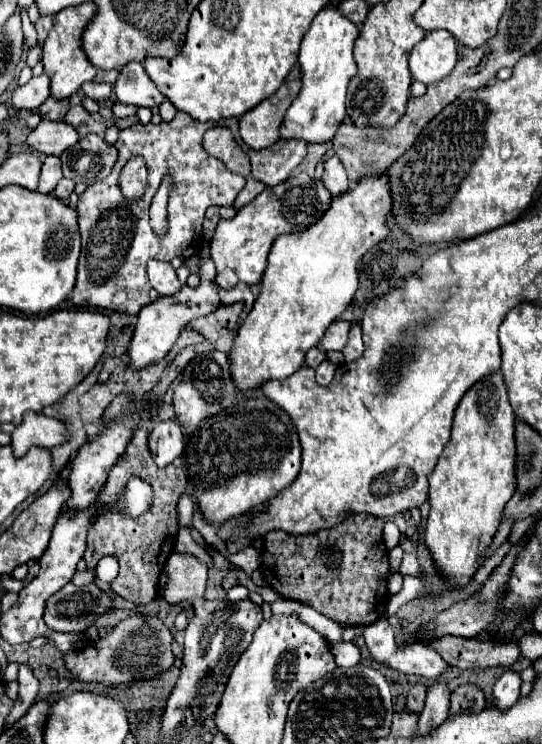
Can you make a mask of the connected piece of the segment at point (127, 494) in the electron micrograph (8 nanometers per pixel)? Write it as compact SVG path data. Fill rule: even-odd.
M131 476L127 486L125 486L125 492L121 494L121 498L107 504L107 510L115 508L115 512L137 518L137 516L141 516L141 514L145 514L149 510L151 502L153 502L151 484L147 484L145 480L141 480L137 476Z

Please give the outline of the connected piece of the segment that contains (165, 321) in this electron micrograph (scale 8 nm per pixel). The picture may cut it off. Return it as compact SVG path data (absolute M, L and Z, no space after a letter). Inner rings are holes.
M203 256L201 258L199 276L201 276L201 286L199 288L181 288L177 294L161 296L155 302L151 302L145 308L141 308L141 312L137 316L139 320L137 320L129 350L127 350L127 356L129 356L127 366L129 366L129 370L141 370L145 366L161 362L165 358L165 354L173 348L173 344L179 338L179 332L183 330L185 324L189 324L193 318L211 314L213 310L217 310L221 306L219 294L213 288L215 266L213 266L213 258L211 256Z

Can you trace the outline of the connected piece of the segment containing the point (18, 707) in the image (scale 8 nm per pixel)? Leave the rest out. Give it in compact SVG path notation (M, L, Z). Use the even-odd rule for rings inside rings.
M23 664L23 666L19 668L19 678L17 678L17 682L19 682L19 698L17 698L17 704L13 706L13 710L11 710L9 718L5 720L5 728L13 726L11 722L15 722L17 718L25 716L25 714L27 714L27 710L33 706L35 698L37 698L39 680L33 676L33 672L31 672L31 668L29 668L29 666L25 666L25 664Z

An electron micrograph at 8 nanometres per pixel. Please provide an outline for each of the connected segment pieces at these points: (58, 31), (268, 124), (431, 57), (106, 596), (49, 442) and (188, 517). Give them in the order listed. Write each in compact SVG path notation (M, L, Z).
M85 2L81 6L71 6L61 10L55 16L55 24L45 40L43 46L43 66L45 66L45 74L51 80L51 96L57 100L65 100L71 98L73 94L77 94L83 86L83 82L89 82L95 78L97 68L87 60L87 56L81 50L81 32L85 28L85 24L89 24L89 20L93 18L93 10L95 4L93 2Z
M295 64L283 80L283 86L273 96L265 98L239 118L239 134L251 150L269 148L279 140L279 126L299 90L301 70L299 64Z
M447 30L429 32L411 52L409 70L413 80L425 86L443 80L455 66L457 42Z
M73 582L65 584L57 594L53 594L47 600L45 608L45 624L53 632L65 632L65 634L83 634L91 626L97 624L97 620L113 610L113 594L101 590L95 582L89 582L85 586L75 586Z
M29 412L23 416L23 422L11 434L11 448L15 456L23 456L25 450L29 450L31 446L53 448L63 444L67 438L69 432L61 420Z
M186 493L180 496L177 511L178 522L182 525L191 526L194 511L194 503L191 496Z

